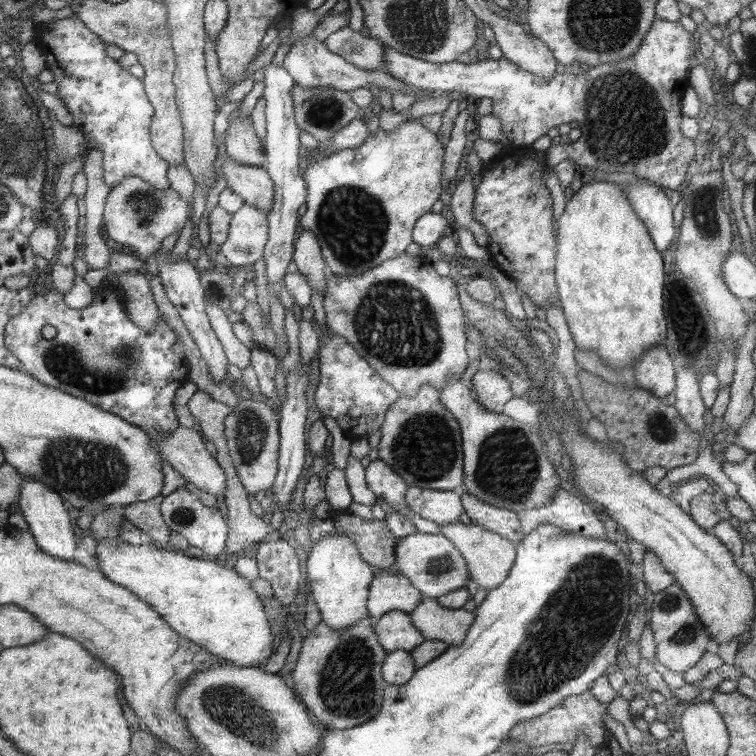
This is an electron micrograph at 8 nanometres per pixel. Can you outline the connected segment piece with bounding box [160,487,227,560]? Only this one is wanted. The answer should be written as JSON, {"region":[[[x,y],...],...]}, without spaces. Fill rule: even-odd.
{"region":[[[181,487],[169,496],[165,496],[160,502],[160,515],[163,516],[164,523],[167,524],[169,531],[183,536],[189,546],[199,548],[199,550],[202,550],[203,555],[209,554],[215,560],[219,558],[219,552],[224,550],[226,545],[227,526],[223,524],[223,518],[217,512],[217,509],[203,506],[193,494],[189,494],[186,489]]]}

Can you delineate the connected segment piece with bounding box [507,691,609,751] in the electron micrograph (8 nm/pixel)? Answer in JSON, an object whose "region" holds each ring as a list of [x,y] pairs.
{"region":[[[590,691],[565,697],[555,708],[549,709],[547,713],[540,714],[539,717],[532,718],[517,724],[511,729],[507,739],[515,742],[522,742],[526,746],[541,746],[551,744],[571,744],[575,743],[577,735],[581,732],[583,737],[589,739],[589,743],[595,746],[595,751],[607,747],[605,742],[605,725],[603,724],[603,714],[608,714],[607,704],[599,703]]]}

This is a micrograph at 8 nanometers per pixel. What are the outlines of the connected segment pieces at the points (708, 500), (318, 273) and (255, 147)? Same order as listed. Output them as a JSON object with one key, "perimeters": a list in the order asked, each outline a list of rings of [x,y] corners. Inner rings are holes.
{"perimeters":[[[[711,489],[707,490],[689,500],[687,513],[701,530],[709,532],[709,528],[713,528],[717,522],[730,520],[726,499],[724,496],[715,494]]],[[[299,228],[293,246],[292,262],[299,274],[303,276],[310,290],[316,290],[325,297],[328,282],[327,264],[320,254],[320,243],[316,235],[311,230]]],[[[236,108],[227,120],[226,137],[223,139],[226,156],[245,166],[263,167],[266,158],[259,140],[253,134],[249,116],[244,117],[244,113],[239,115],[239,108]]]]}

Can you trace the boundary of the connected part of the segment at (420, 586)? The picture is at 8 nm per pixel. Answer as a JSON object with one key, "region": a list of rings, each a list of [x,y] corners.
{"region":[[[441,534],[406,535],[396,539],[394,564],[423,597],[436,600],[467,584],[467,565],[456,546]]]}

